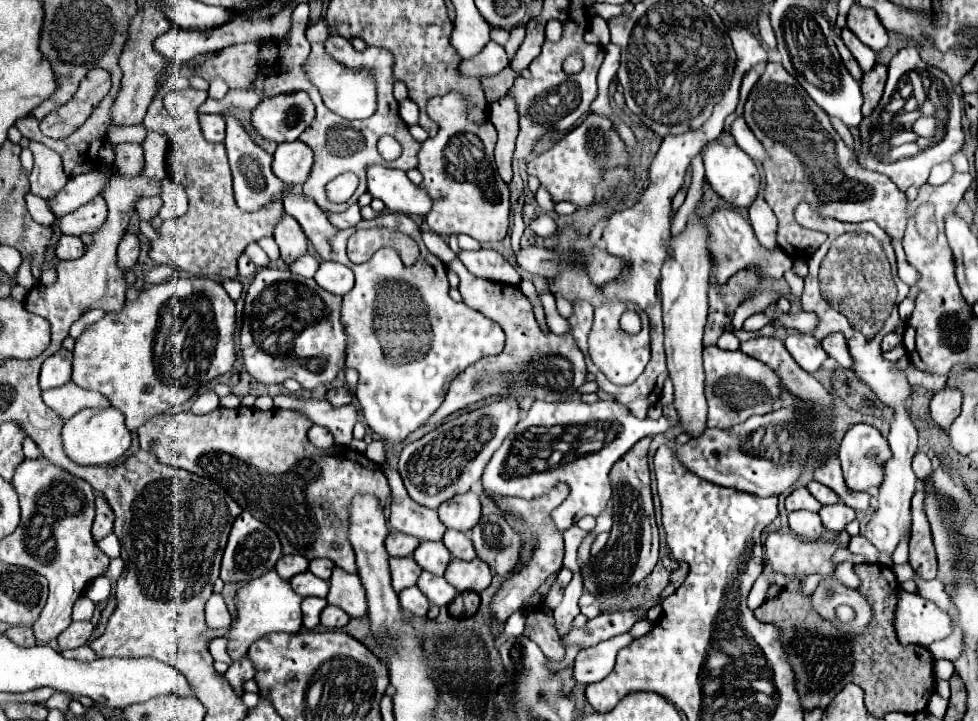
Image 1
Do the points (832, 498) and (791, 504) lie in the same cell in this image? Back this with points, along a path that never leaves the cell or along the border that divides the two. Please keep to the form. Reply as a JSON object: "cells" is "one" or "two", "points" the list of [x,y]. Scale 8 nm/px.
{"cells":"two","points":[[807,486],[808,491],[812,493],[813,498],[816,498],[817,502],[820,502],[823,506]]}

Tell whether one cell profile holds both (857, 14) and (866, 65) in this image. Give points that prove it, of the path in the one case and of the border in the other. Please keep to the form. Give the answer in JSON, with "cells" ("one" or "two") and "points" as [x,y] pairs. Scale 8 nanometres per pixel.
{"cells":"two","points":[[847,27],[864,45],[870,47],[877,54]]}

